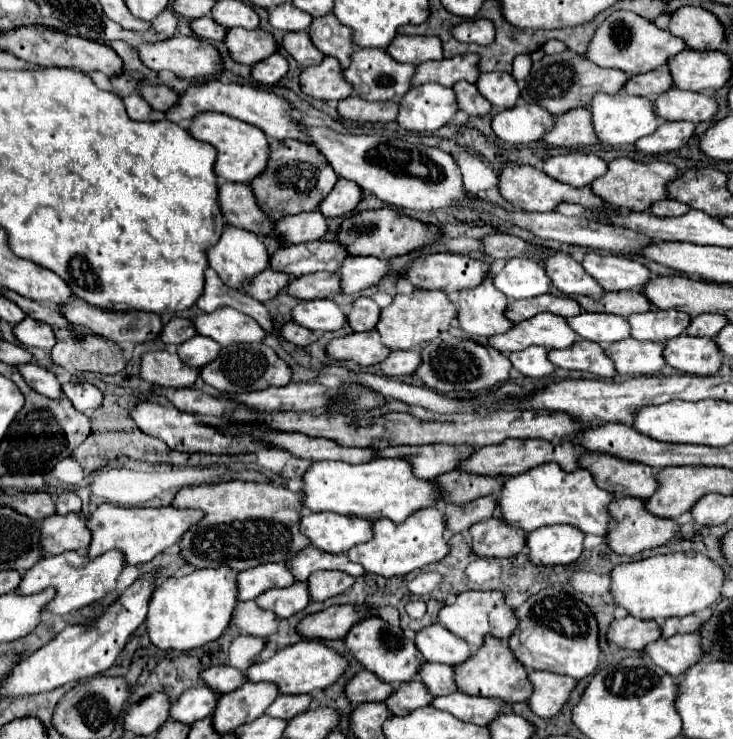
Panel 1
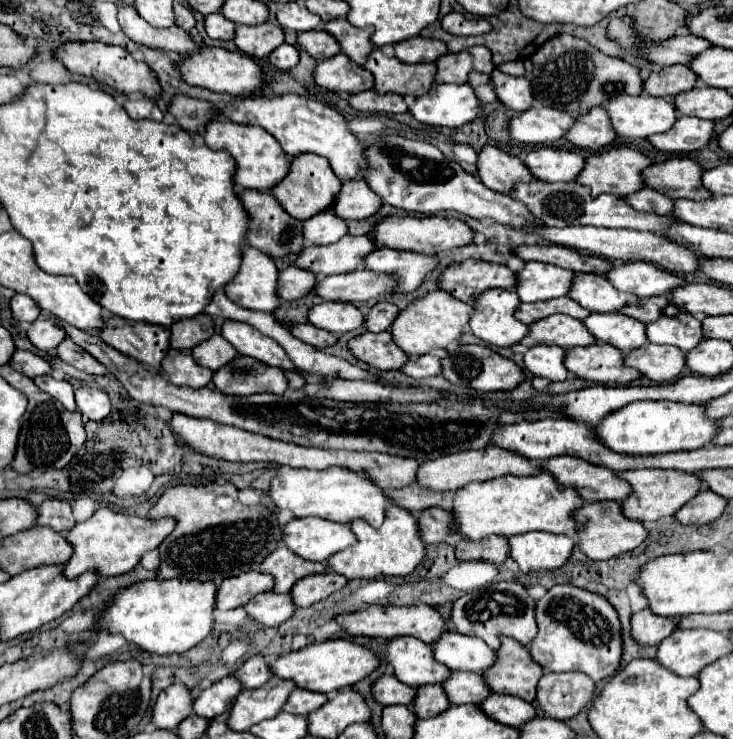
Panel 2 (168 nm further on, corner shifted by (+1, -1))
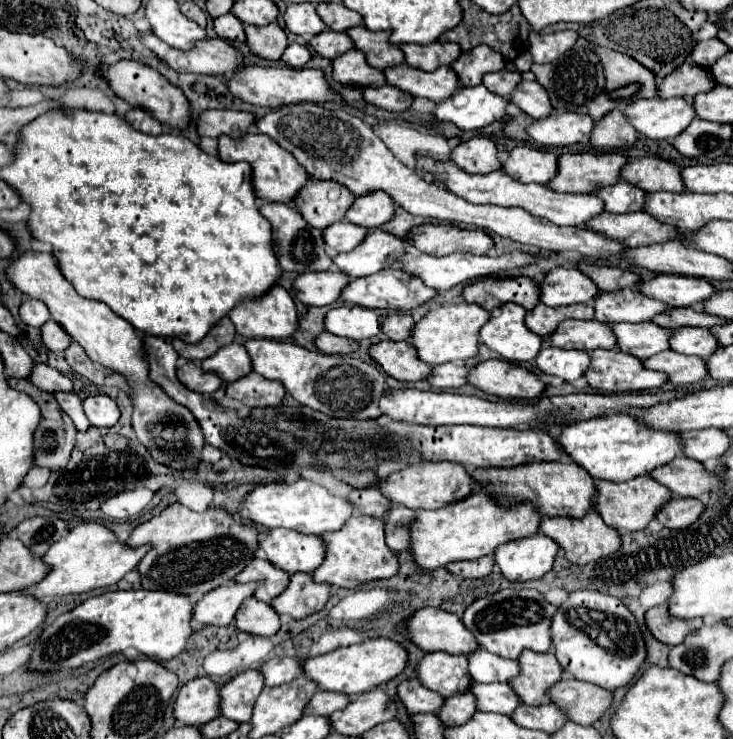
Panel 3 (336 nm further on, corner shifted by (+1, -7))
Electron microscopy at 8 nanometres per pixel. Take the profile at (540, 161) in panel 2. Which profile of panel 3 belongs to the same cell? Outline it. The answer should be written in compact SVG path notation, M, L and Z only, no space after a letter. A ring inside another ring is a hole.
M519 145L509 151L501 171L521 183L547 183L557 171L557 153Z

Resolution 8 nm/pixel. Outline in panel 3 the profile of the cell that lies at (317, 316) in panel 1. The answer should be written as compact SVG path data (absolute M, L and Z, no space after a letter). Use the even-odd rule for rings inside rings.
M345 305L345 307L335 307L327 313L325 329L333 335L361 341L379 335L381 321L373 309L365 309L359 305Z

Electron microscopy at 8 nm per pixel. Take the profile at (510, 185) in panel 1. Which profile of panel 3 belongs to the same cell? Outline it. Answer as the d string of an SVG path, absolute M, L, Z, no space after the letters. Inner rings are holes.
M475 137L469 141L461 141L451 151L451 161L457 163L467 173L489 173L499 171L501 161L497 159L495 143L489 137Z

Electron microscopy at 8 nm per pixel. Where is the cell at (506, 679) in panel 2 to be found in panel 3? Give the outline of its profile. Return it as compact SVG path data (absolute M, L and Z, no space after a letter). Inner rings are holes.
M523 651L519 657L521 675L511 681L525 705L551 703L547 691L563 679L563 667L557 663L555 653L533 653Z

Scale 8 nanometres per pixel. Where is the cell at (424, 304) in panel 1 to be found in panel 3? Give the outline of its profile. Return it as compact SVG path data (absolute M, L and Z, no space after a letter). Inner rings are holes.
M441 305L435 311L429 311L413 329L411 343L417 349L421 361L427 363L427 357L441 357L451 361L473 359L479 351L479 329L489 321L489 313L477 305Z

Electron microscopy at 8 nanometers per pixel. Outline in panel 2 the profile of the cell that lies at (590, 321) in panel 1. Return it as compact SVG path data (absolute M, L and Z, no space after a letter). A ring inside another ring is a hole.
M591 313L583 319L583 325L597 343L609 343L623 353L629 353L647 343L645 325L621 313Z

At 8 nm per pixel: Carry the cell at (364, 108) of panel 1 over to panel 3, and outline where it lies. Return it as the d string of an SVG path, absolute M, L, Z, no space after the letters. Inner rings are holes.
M385 83L383 87L365 87L365 99L367 99L367 103L373 103L373 105L393 111L393 113L405 111L413 103L413 95L401 91L399 87L393 87L389 83Z

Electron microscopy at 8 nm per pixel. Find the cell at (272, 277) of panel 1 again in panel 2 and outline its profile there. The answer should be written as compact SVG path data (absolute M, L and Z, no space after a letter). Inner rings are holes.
M291 265L283 271L279 271L277 295L283 301L293 301L293 299L299 299L299 297L311 293L313 285L315 285L315 273L309 273L309 271L303 271L303 269Z

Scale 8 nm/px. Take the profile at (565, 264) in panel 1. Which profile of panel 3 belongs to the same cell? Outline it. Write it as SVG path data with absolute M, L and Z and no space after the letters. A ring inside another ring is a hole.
M619 289L613 293L599 293L593 301L595 317L605 323L651 321L655 315L669 309L669 305L641 295L641 291Z

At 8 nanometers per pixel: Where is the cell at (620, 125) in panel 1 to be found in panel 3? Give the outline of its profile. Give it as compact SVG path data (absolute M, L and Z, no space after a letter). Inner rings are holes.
M639 99L625 109L629 123L649 139L675 139L697 117L691 101L671 99Z

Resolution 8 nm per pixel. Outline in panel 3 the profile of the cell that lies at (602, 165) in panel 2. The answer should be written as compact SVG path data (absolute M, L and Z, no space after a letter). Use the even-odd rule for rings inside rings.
M563 153L557 159L557 175L547 183L553 191L571 191L571 193L593 193L597 187L613 185L619 181L621 167L627 163L627 157L619 153Z

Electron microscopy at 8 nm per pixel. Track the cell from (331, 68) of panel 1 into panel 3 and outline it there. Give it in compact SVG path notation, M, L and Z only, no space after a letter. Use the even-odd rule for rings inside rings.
M351 49L341 57L333 59L333 79L345 85L359 87L381 87L385 85L385 75L381 69L369 67L365 53Z

